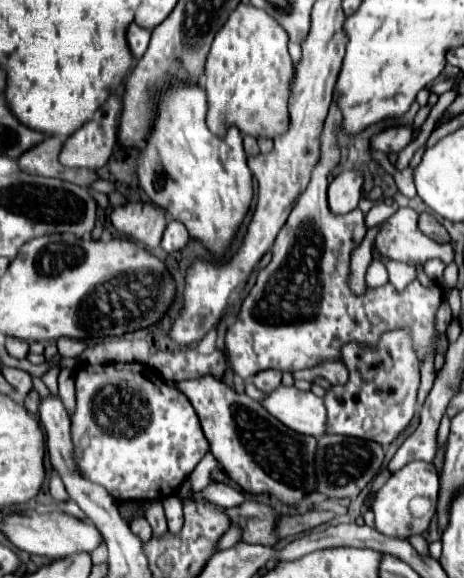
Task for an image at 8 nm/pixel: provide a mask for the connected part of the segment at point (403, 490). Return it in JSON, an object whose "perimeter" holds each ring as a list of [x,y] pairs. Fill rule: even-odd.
{"perimeter":[[[410,461],[408,465],[404,465],[396,473],[392,473],[390,479],[376,493],[376,499],[372,503],[374,529],[382,535],[396,537],[396,539],[410,539],[412,535],[422,535],[428,529],[430,519],[436,511],[436,499],[438,499],[438,473],[436,473],[434,465],[426,463],[426,461]],[[414,497],[426,497],[430,501],[430,511],[426,515],[414,517],[410,513],[410,501]]]}

